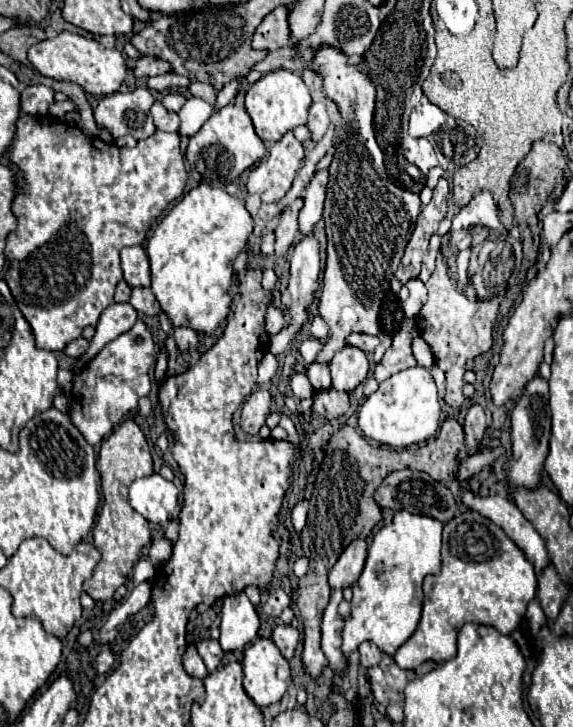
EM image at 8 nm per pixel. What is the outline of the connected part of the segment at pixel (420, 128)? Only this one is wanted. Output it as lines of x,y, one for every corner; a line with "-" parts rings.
423,98
421,104
417,108
413,108
413,112
411,112
409,134
415,138
429,136
441,128
445,118
447,118
447,114
439,106
435,106
427,98

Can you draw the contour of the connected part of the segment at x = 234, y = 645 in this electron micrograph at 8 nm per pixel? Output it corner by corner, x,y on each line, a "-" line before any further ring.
237,592
223,598
219,630
221,630
219,644
225,652
243,650
249,642
257,638
259,616
245,592

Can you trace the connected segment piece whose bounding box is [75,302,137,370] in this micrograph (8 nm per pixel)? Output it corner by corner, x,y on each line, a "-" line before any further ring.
129,302
123,304
111,304
109,308
103,310
99,324
97,324
97,332
91,340
89,350
75,362
75,370
81,368
87,360
91,360
107,342
115,340
117,336
129,332
133,328
133,324
137,322
137,312
135,308
131,308

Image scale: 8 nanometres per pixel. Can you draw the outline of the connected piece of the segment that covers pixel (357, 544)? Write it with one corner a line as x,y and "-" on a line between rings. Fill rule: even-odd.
353,540
343,550
343,554
337,560
337,564
329,572
329,584
331,584
331,588
333,590
335,588
343,590
347,586
353,586
355,580
359,578
361,570
363,570
365,558
367,558
367,544
365,544
365,540

